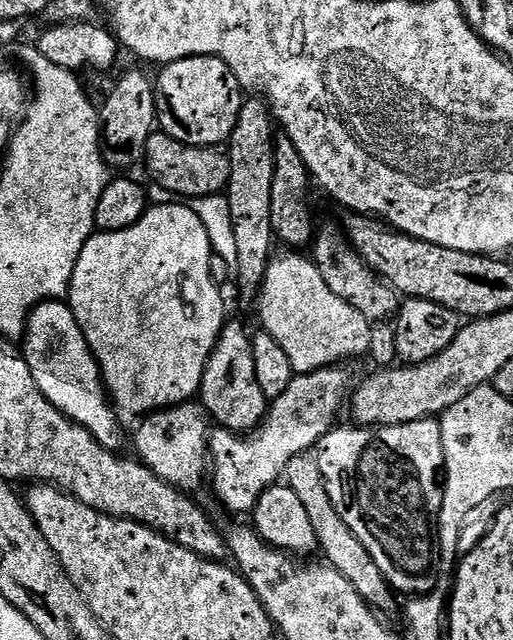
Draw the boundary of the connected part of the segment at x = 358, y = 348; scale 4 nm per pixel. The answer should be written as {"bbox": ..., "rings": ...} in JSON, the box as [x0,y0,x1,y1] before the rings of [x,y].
{"bbox":[256,254,370,376],"rings":[[[286,254],[290,255],[271,258],[267,269],[256,307],[256,314],[262,318],[261,330],[280,341],[280,349],[288,353],[299,376],[309,371],[322,371],[357,355],[365,356],[370,350],[370,320],[328,289],[317,265],[307,256],[305,259],[302,256],[305,254]]]}

